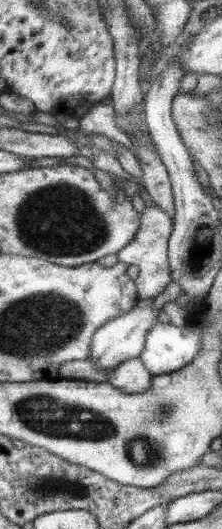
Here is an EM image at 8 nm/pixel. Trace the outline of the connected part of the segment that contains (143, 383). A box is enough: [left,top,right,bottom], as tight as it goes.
[107,357,153,393]

